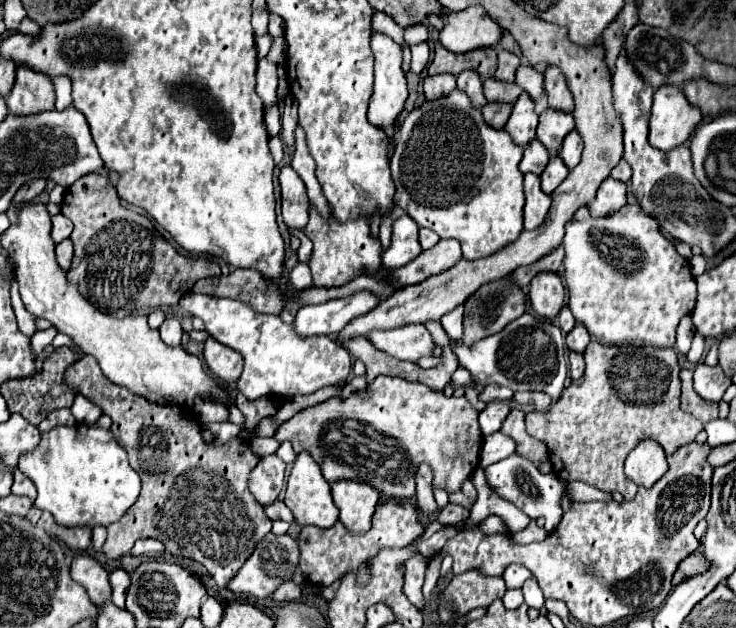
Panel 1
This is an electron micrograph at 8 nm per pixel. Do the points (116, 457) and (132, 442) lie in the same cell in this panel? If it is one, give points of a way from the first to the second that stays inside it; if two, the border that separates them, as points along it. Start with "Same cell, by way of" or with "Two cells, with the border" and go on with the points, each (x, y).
Two cells, with the border (126, 511), (132, 507), (140, 496), (141, 479), (136, 471), (132, 469), (127, 451), (120, 445), (118, 440), (115, 440), (111, 428)

